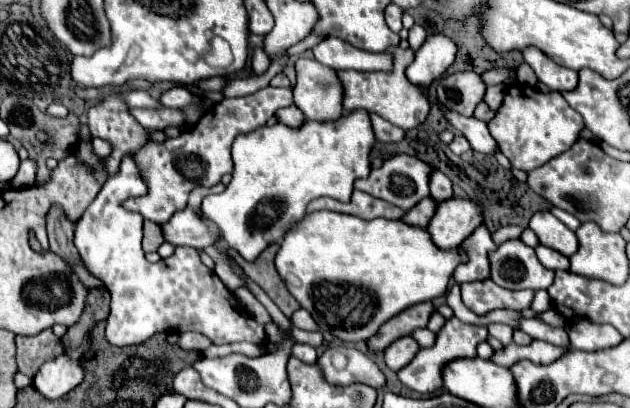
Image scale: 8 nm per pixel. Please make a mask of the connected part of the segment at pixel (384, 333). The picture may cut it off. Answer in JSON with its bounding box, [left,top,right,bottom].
[368,302,432,354]

